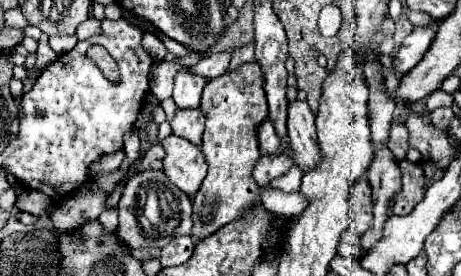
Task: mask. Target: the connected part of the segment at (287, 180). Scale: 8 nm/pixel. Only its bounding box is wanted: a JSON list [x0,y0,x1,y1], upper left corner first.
[269,165,303,193]

